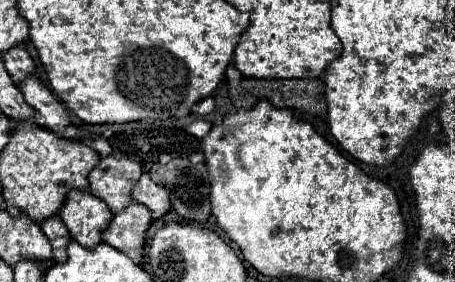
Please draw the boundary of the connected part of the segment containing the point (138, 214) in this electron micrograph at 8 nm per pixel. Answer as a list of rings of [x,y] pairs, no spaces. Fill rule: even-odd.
[[[134,201],[132,205],[128,205],[128,209],[112,217],[110,227],[102,235],[102,241],[126,253],[138,265],[144,265],[146,231],[150,225],[152,225],[152,213],[144,205]]]

